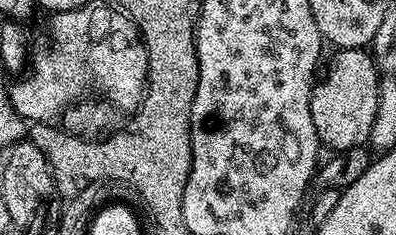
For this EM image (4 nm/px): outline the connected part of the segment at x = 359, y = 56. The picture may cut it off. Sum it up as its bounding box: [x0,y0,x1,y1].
[311,47,379,151]

